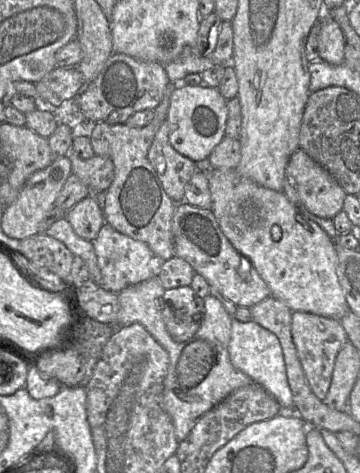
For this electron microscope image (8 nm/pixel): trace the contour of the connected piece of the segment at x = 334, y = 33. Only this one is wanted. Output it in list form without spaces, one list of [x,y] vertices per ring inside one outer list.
[[[323,16],[319,21],[320,32],[318,36],[319,60],[331,65],[344,63],[344,37],[338,23],[332,18]]]

